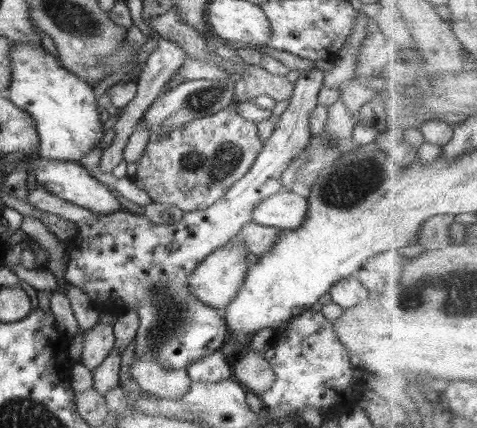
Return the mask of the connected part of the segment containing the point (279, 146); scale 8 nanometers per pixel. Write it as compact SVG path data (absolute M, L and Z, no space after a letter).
M305 70L300 73L294 84L294 91L289 98L289 106L282 111L275 130L267 137L263 150L255 159L249 172L239 178L225 194L211 206L193 212L185 212L183 218L172 225L155 225L143 215L135 215L121 210L109 215L98 215L81 206L67 202L56 194L49 192L43 185L35 184L28 188L26 201L42 212L57 214L69 222L77 224L77 236L71 241L69 259L64 278L69 284L83 289L93 303L111 302L125 310L134 310L139 321L135 337L134 356L152 354L156 363L165 369L187 369L190 364L221 350L229 330L220 311L198 299L189 288L189 275L214 250L225 246L246 224L252 221L253 209L262 200L273 196L281 188L281 175L289 168L294 158L308 148L312 137L309 129L310 114L318 104L318 94L324 83L324 72Z

